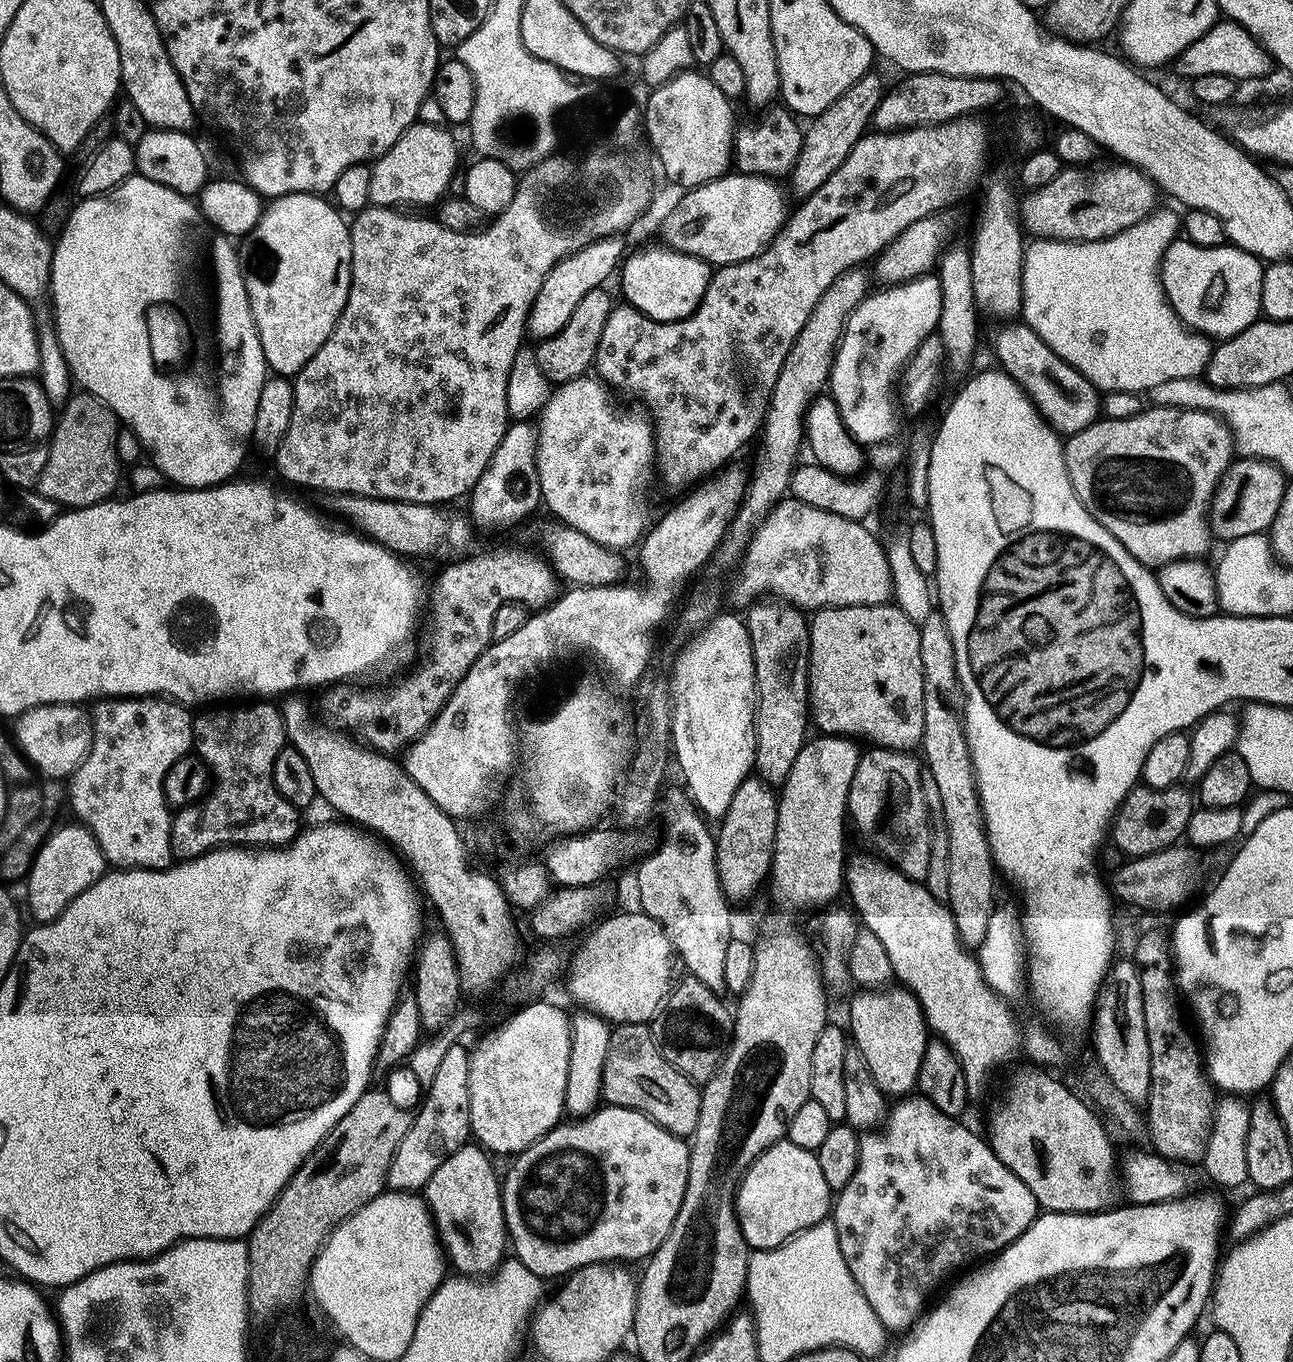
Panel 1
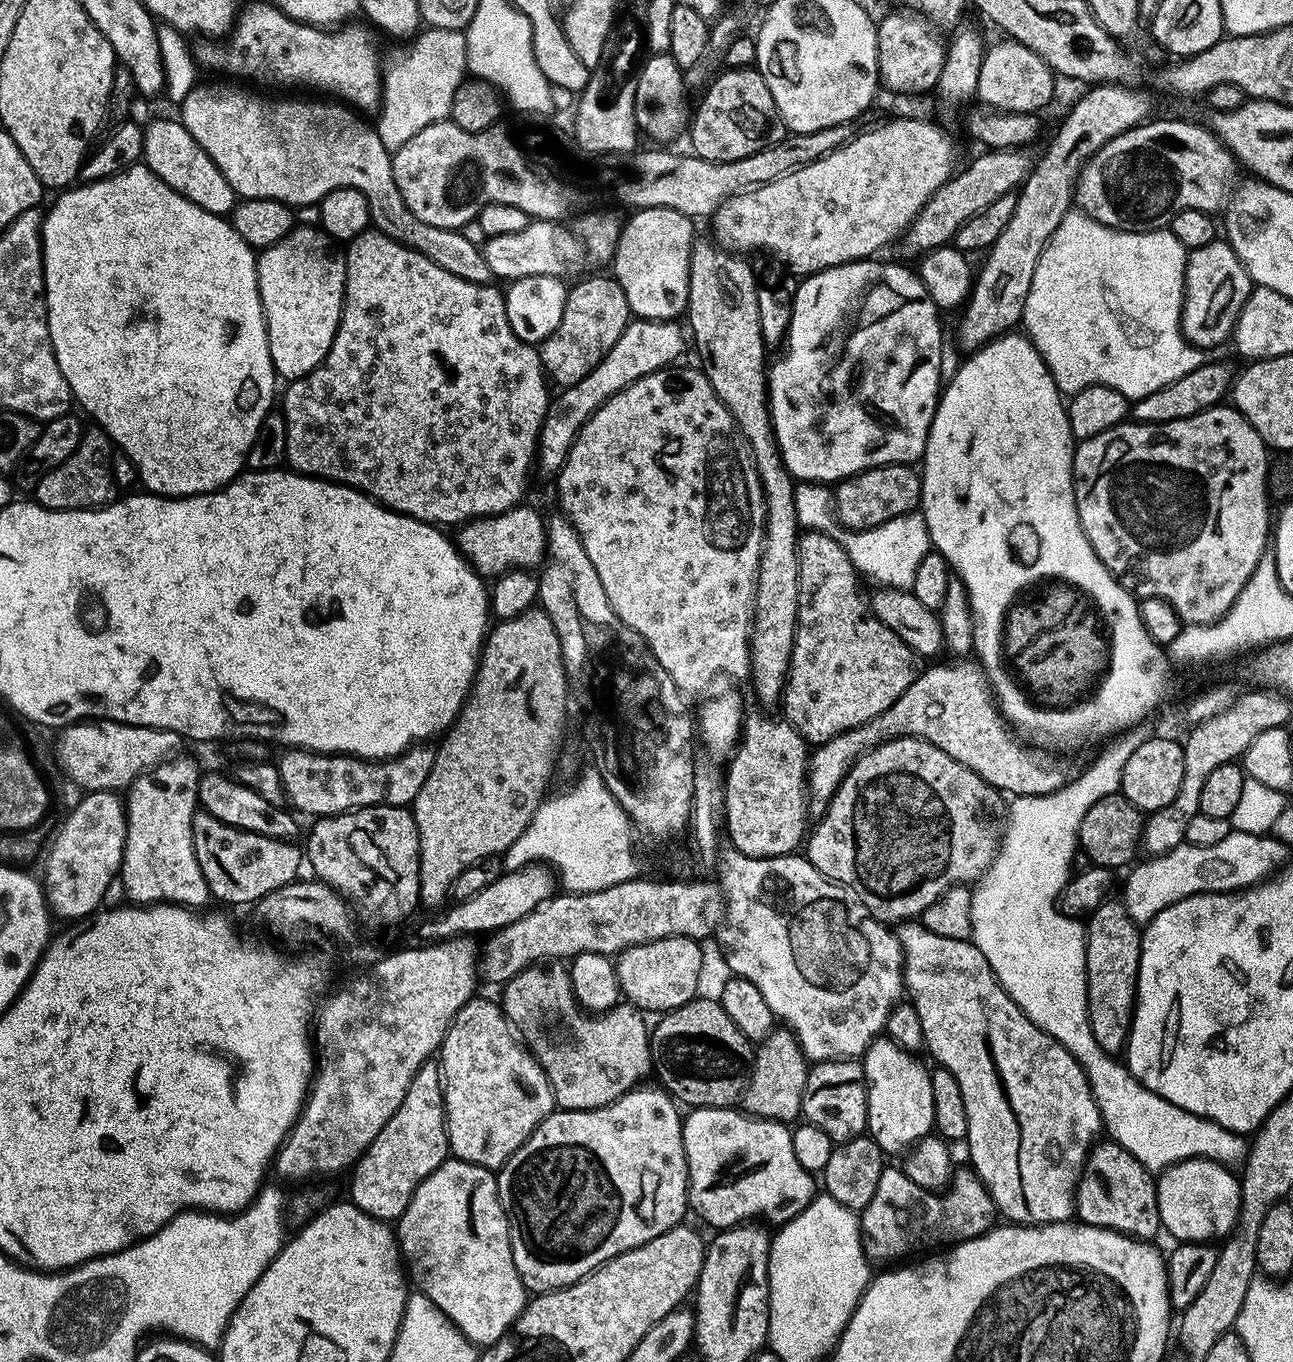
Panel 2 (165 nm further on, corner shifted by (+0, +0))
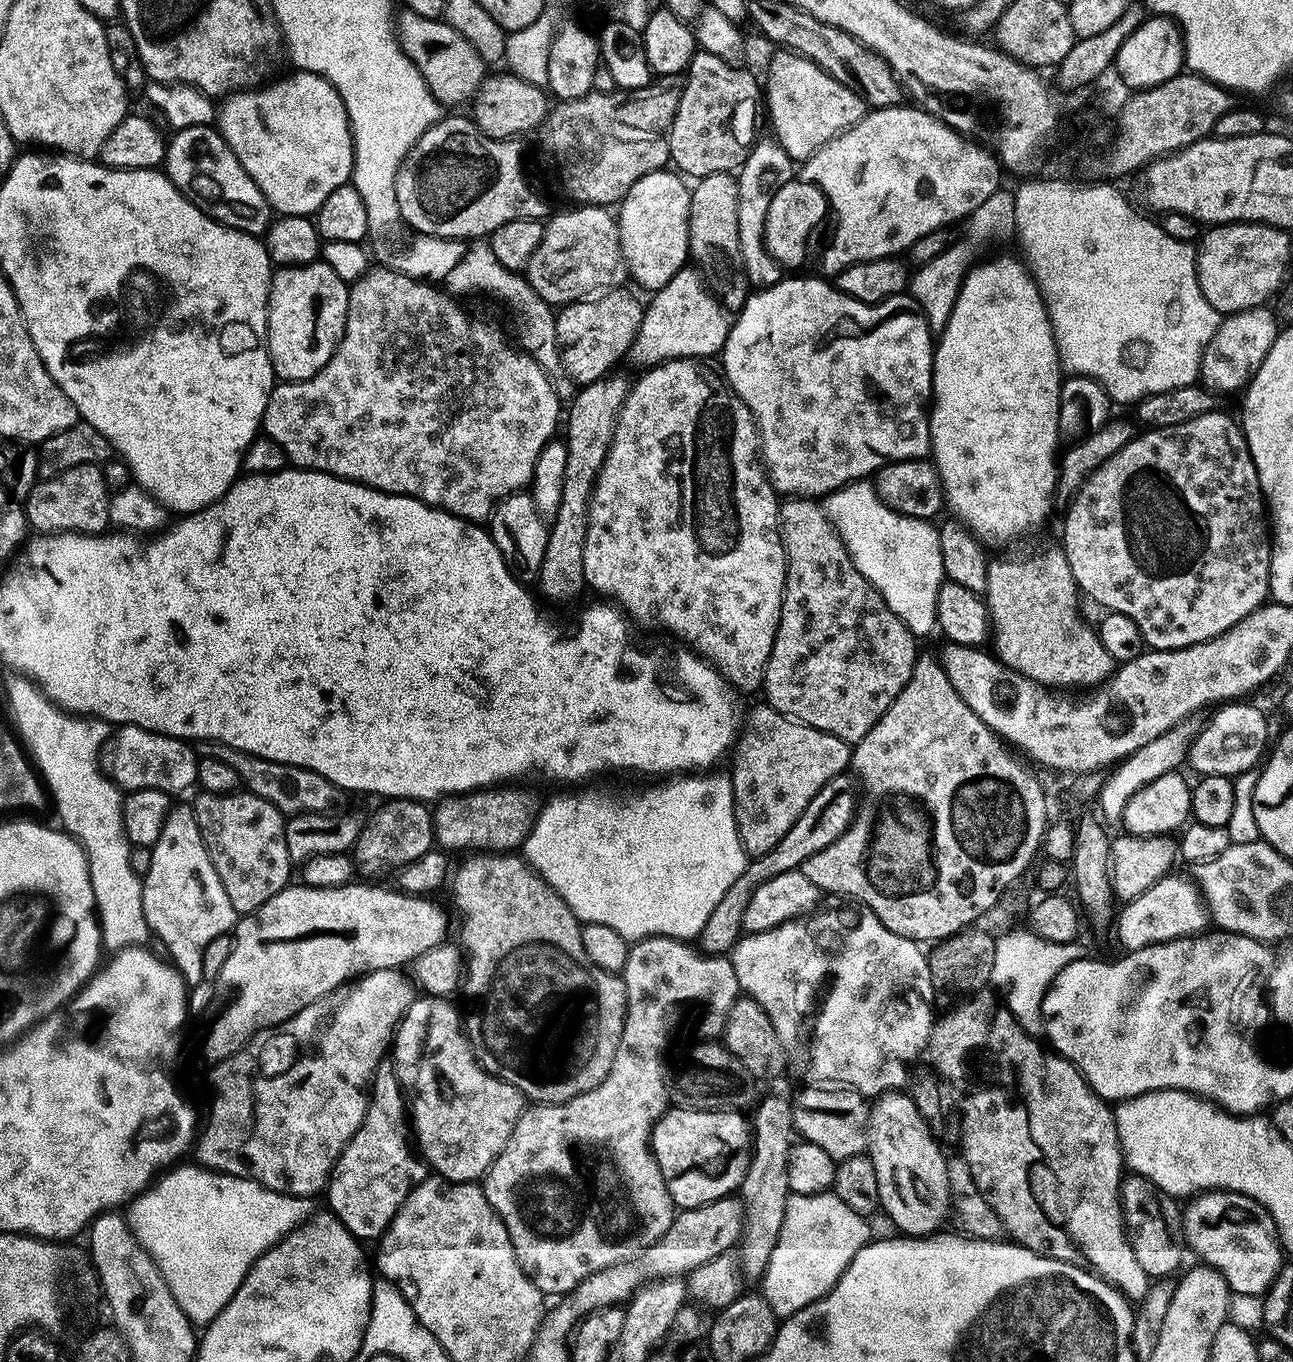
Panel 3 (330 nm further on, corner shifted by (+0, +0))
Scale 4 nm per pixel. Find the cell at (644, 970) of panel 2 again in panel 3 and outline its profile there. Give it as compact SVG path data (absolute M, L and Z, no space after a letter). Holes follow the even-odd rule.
M846 774L835 776L814 796L809 806L799 816L798 821L786 832L782 840L774 849L766 854L749 859L748 864L738 874L738 878L730 886L730 890L714 906L710 918L706 918L706 924L702 931L703 951L709 956L723 956L731 953L737 940L742 935L742 923L744 921L744 908L748 904L748 895L762 882L768 881L778 874L793 872L799 869L806 858L813 857L826 846L830 846L844 833L855 816L858 807L858 796L853 779Z

